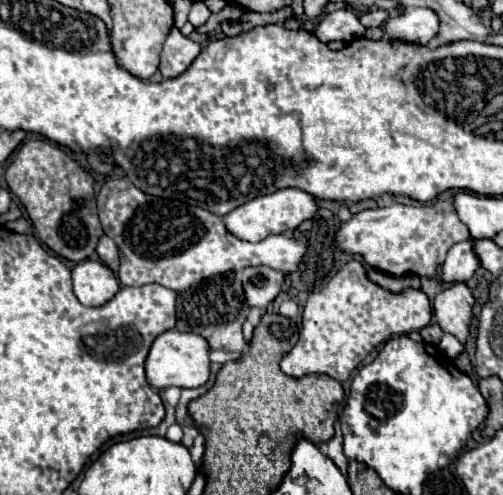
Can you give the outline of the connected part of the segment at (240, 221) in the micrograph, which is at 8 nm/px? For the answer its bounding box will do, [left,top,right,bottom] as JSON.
[226,187,318,241]

